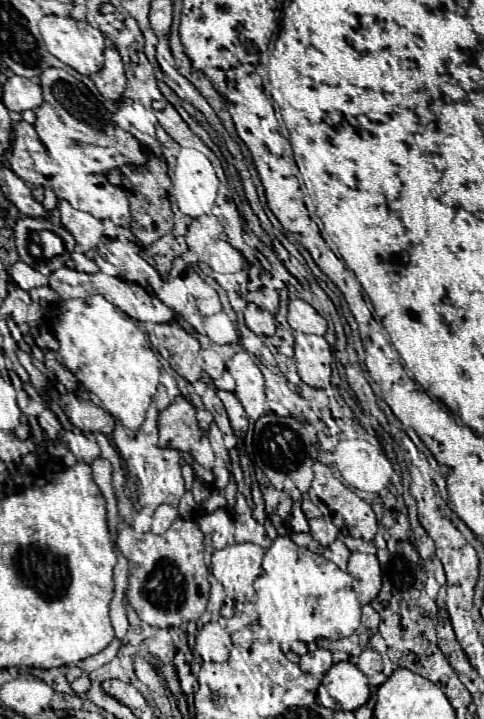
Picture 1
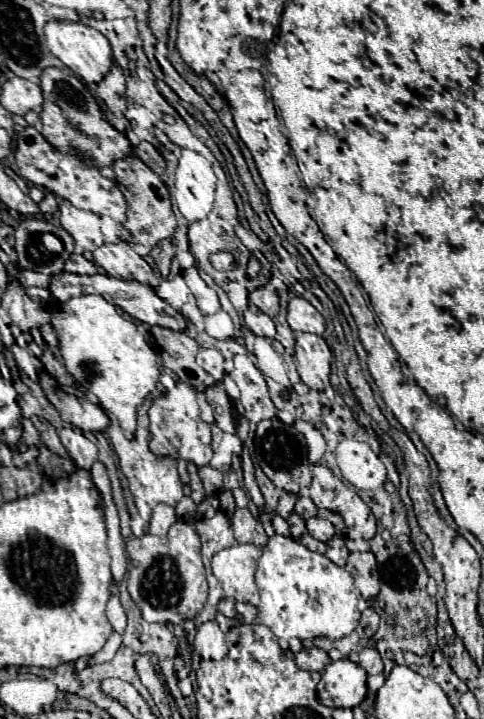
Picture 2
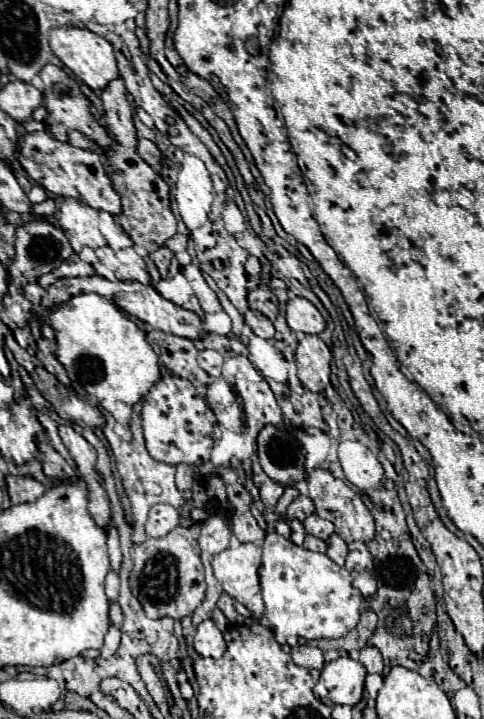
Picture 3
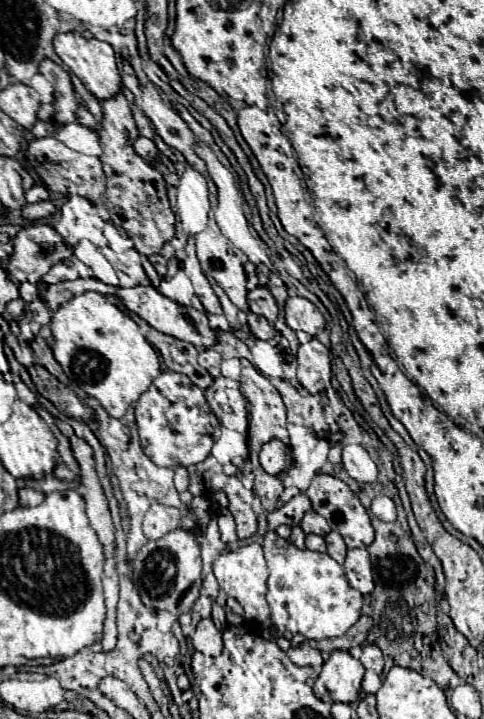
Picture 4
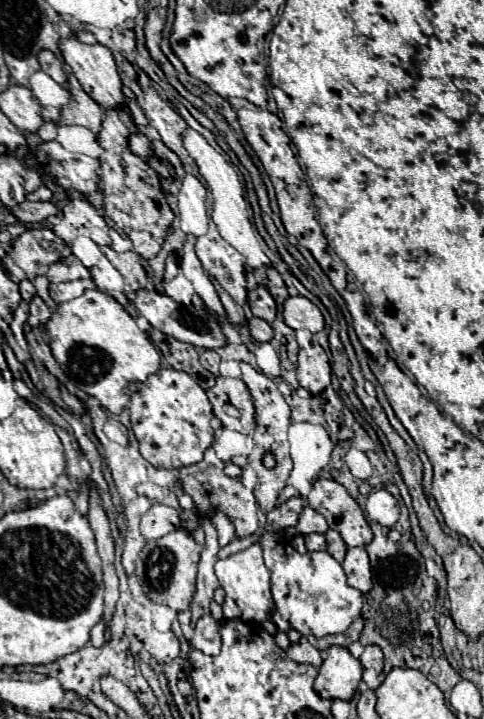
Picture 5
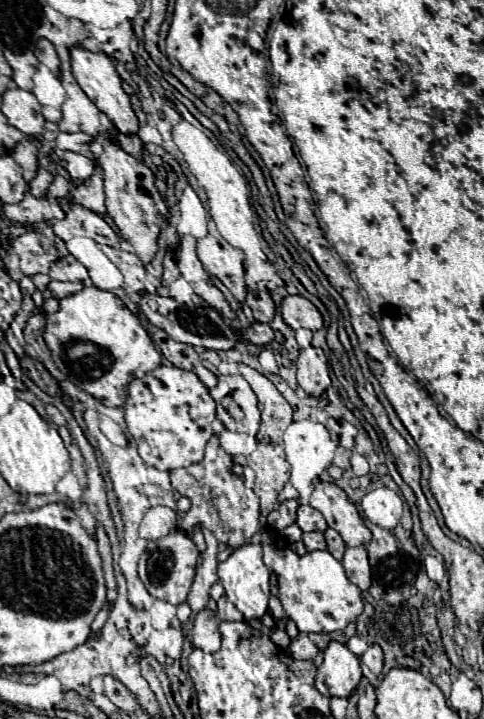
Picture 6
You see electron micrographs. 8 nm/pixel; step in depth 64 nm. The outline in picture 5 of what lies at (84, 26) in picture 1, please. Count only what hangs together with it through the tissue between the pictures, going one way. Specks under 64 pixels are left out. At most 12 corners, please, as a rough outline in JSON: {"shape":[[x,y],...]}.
{"shape":[[60,42],[64,62],[102,108],[126,96],[112,58],[100,44]]}

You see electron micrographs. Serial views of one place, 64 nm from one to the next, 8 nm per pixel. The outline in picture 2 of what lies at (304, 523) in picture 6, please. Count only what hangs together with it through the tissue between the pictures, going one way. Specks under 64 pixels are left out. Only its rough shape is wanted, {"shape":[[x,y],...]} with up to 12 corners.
{"shape":[[318,518],[306,520],[308,534],[320,542],[334,536],[332,522]]}

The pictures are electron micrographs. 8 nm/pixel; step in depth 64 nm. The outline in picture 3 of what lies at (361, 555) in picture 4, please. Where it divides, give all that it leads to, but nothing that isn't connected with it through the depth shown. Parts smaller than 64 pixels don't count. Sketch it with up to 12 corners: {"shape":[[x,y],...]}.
{"shape":[[350,550],[344,568],[364,598],[376,594],[368,550]]}

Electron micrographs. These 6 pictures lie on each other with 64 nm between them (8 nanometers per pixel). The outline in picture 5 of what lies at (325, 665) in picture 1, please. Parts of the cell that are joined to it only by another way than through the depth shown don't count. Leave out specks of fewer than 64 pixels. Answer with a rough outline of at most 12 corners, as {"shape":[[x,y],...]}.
{"shape":[[304,636],[286,650],[294,662],[320,668],[322,654]]}

